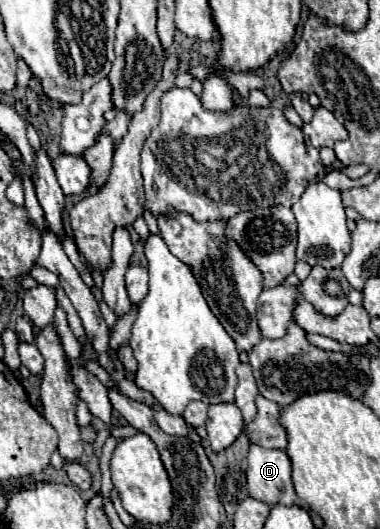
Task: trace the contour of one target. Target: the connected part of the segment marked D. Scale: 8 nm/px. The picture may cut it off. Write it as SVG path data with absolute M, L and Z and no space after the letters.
M250 444L248 470L246 470L250 496L270 506L298 504L298 496L294 492L290 474L292 474L292 462L284 450Z

